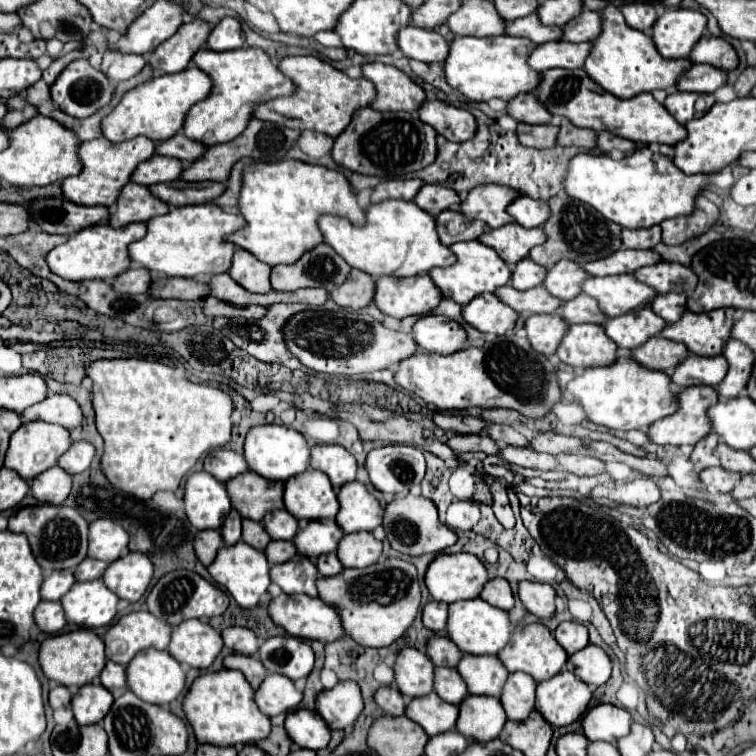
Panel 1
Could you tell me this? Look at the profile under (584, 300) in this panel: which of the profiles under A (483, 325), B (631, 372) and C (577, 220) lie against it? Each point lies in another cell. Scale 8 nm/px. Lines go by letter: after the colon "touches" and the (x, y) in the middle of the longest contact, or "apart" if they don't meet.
A: apart
B: apart
C: apart

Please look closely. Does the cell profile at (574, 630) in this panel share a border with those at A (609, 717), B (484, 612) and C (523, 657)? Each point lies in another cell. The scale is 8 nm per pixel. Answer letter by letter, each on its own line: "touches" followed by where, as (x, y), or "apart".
A: apart
B: apart
C: touches (560, 645)

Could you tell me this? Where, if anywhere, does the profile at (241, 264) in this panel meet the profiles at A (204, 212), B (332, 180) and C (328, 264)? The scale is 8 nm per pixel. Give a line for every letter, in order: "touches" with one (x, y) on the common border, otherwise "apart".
A: touches (231, 260)
B: touches (255, 256)
C: touches (269, 279)

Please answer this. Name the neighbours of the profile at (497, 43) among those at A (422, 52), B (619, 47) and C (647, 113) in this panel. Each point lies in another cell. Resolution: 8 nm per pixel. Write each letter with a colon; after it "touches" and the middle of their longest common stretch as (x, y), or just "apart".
A: touches (448, 54)
B: apart
C: touches (539, 84)

